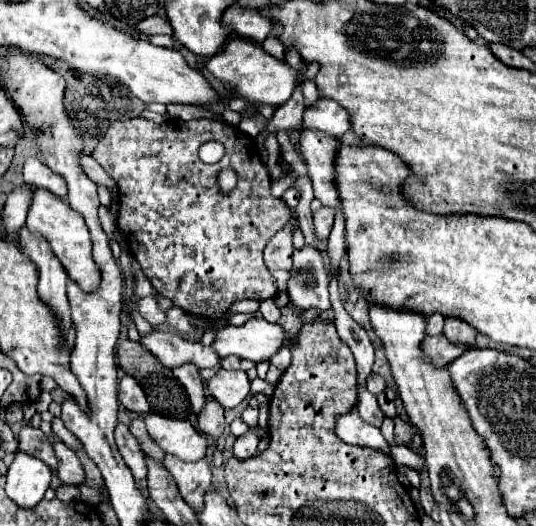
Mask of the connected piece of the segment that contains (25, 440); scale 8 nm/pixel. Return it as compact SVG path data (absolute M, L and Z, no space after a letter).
M24 424L20 428L20 436L18 436L18 452L28 452L28 456L34 456L38 460L42 460L52 472L56 470L56 456L52 452L52 444L48 442L46 434L40 428L34 428L32 424Z

